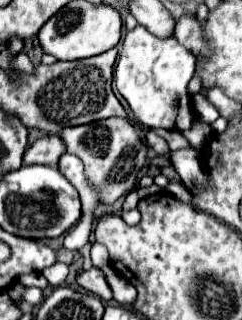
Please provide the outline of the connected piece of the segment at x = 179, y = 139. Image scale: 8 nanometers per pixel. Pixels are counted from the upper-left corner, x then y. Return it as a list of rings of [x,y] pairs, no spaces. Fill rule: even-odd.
[[[157,129],[157,133],[159,133],[161,137],[165,137],[165,141],[169,143],[169,149],[171,149],[171,151],[191,147],[191,145],[189,145],[189,141],[187,141],[187,139],[185,139],[181,133],[177,133],[177,131],[165,131],[165,129]]]

